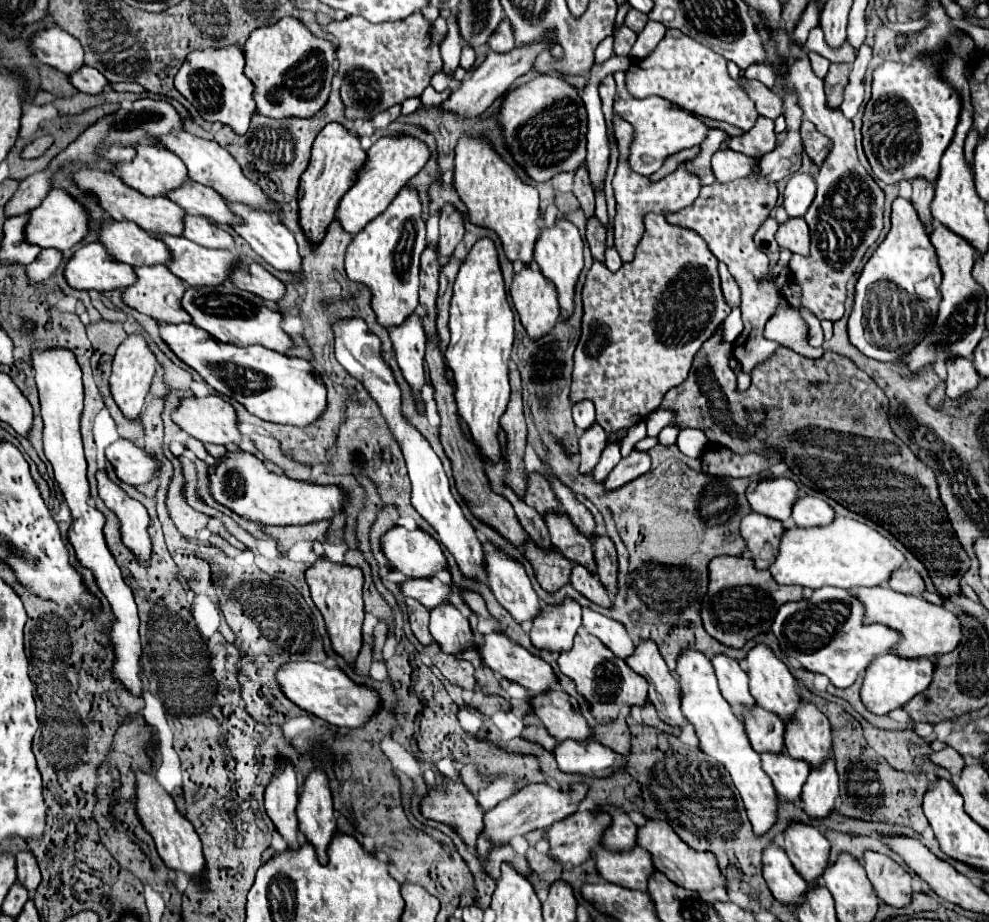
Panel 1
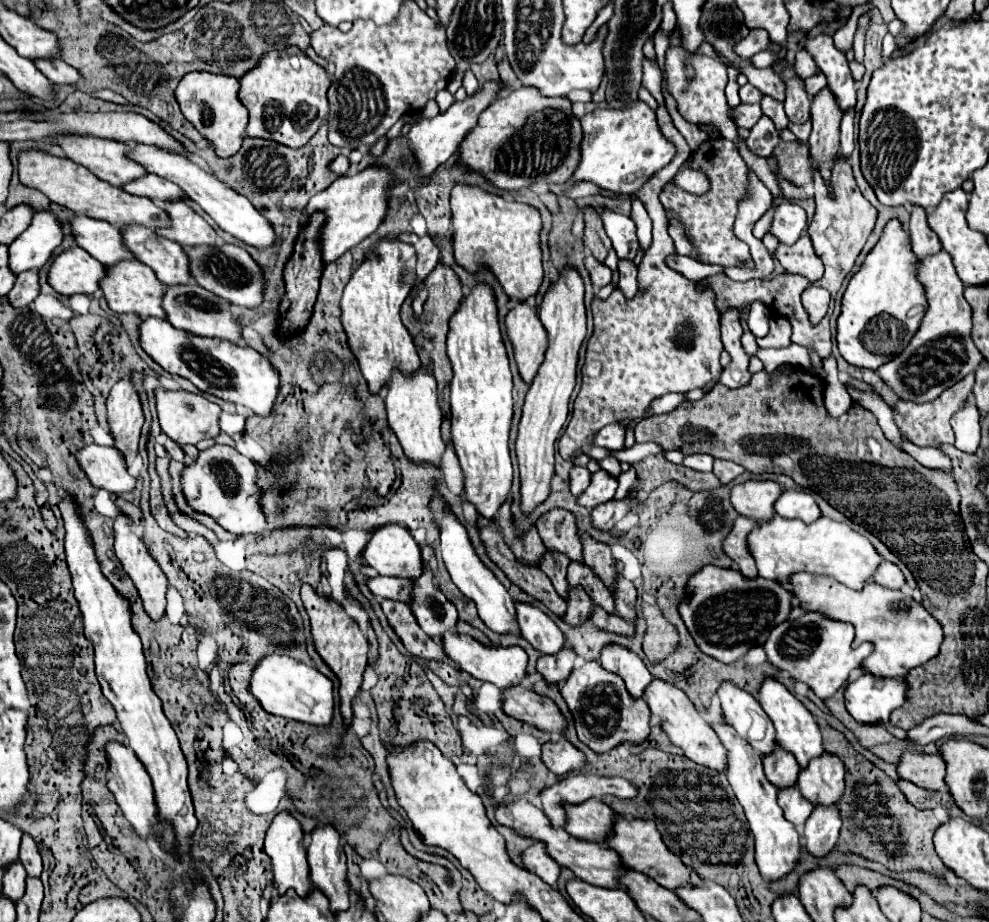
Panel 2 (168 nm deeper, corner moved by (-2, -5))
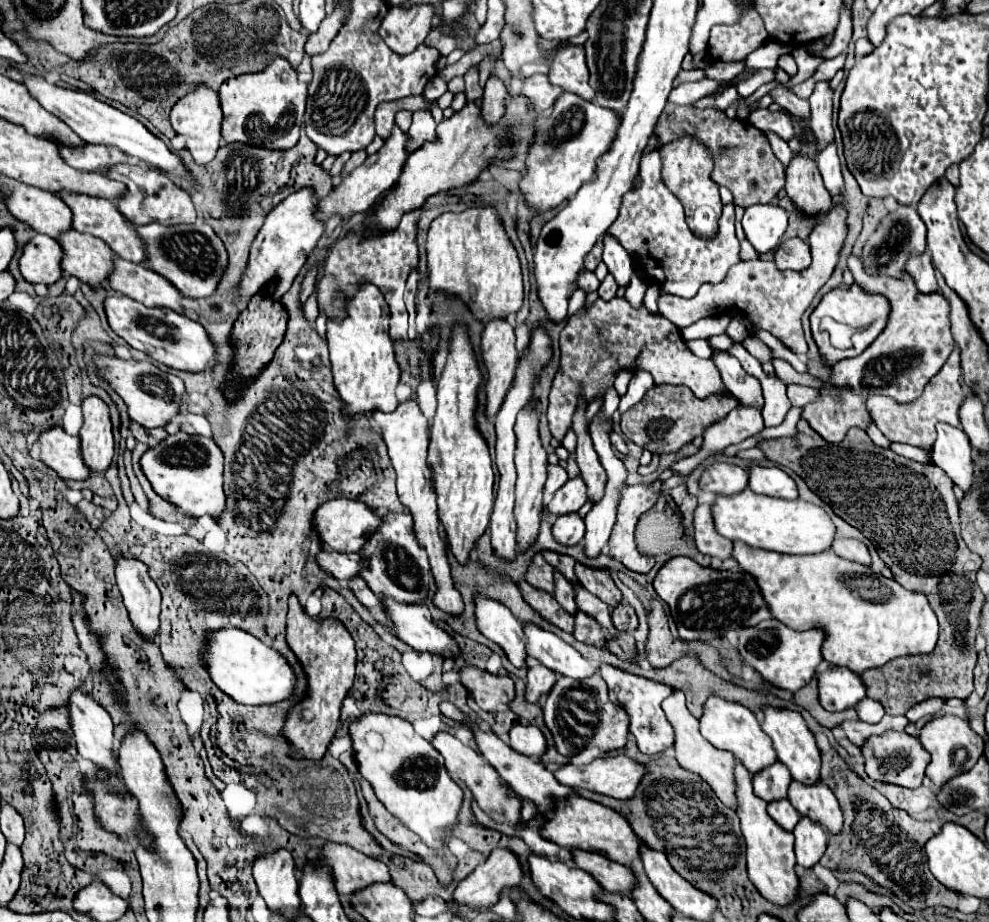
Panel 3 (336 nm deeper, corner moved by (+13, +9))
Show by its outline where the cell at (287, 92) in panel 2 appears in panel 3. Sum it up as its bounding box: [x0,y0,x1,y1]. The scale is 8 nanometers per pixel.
[219,58,307,150]

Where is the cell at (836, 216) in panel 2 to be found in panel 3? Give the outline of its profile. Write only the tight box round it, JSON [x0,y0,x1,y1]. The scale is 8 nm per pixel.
[659,204,847,356]

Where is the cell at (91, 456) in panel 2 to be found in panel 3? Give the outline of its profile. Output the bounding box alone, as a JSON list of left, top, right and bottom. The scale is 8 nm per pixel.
[39,426,89,480]

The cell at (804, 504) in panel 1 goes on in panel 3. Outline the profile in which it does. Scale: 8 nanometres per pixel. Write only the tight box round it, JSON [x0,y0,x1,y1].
[747,466,799,500]

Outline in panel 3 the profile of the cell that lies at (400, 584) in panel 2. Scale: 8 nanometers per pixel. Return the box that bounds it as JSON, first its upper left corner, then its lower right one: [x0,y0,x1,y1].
[317,550,363,580]

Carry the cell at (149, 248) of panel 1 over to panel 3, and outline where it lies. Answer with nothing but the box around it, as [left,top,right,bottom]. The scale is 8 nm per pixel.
[1,182,71,238]

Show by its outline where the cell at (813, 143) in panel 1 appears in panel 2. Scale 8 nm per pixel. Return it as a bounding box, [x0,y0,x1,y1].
[774,142,812,186]

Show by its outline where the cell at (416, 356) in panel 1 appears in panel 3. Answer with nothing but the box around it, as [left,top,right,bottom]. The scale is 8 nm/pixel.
[373,400,463,616]

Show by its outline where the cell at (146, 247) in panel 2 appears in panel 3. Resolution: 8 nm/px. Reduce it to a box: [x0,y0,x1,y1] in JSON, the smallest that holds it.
[57,190,145,262]

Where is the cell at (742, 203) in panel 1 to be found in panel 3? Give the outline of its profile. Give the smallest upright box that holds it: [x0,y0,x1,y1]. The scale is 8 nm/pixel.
[659,138,721,238]

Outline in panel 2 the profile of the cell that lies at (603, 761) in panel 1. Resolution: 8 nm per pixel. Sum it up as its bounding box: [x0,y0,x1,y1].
[542,736,586,776]

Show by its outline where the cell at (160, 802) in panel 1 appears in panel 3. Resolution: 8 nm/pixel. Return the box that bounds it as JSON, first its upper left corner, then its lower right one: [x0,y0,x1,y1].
[67,688,117,774]

